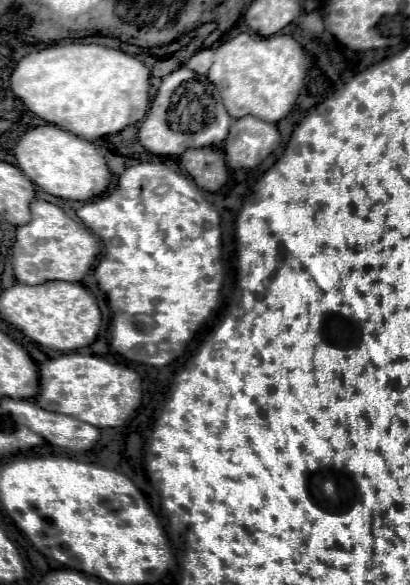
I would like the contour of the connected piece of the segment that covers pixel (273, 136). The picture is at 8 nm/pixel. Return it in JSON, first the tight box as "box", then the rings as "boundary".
{"box":[225,115,281,169],"boundary":[[[253,115],[233,123],[225,139],[225,155],[229,169],[253,169],[271,151],[277,149],[281,137],[275,123],[265,123]]]}

